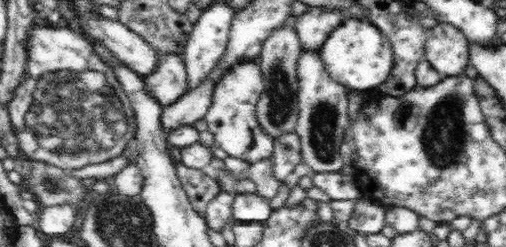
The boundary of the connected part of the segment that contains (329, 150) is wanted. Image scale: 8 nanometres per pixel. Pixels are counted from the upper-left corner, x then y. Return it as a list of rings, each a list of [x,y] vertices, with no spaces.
[[[301,47],[301,51],[299,51],[298,58],[296,59],[296,79],[299,81],[299,89],[297,89],[296,95],[299,104],[299,117],[294,131],[300,137],[302,161],[310,167],[311,172],[339,173],[345,167],[342,155],[340,154],[340,145],[343,143],[345,131],[347,131],[351,123],[347,114],[347,105],[349,105],[347,95],[349,89],[337,83],[329,75],[321,59],[320,52],[311,50],[310,47]]]

